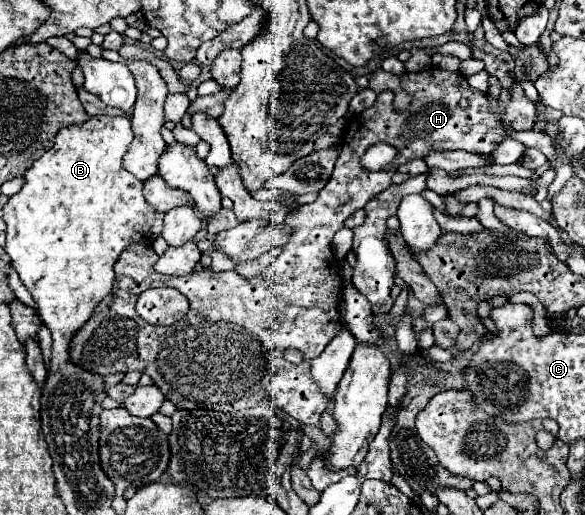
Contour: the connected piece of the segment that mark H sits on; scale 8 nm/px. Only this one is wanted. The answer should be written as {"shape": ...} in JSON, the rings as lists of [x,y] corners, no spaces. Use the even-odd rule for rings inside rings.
{"shape":[[[441,71],[405,73],[401,79],[401,87],[403,91],[415,95],[415,105],[407,113],[399,115],[393,109],[393,93],[383,91],[381,95],[377,95],[375,105],[359,113],[357,119],[349,123],[343,135],[345,145],[341,145],[339,159],[335,163],[335,171],[329,183],[319,191],[319,197],[313,203],[307,203],[301,209],[291,211],[287,215],[285,223],[287,227],[291,227],[291,237],[289,237],[289,243],[281,251],[283,257],[277,257],[259,277],[245,279],[235,271],[213,273],[209,269],[195,271],[193,275],[185,275],[185,277],[165,277],[153,269],[153,265],[157,263],[157,255],[151,245],[129,245],[129,249],[125,249],[115,263],[113,293],[107,295],[97,305],[97,311],[93,311],[93,317],[81,327],[81,331],[73,335],[71,345],[69,345],[69,361],[101,377],[115,375],[115,373],[129,373],[129,371],[147,373],[153,379],[153,383],[165,393],[165,397],[173,401],[177,409],[217,409],[223,413],[235,413],[235,411],[251,409],[259,405],[261,401],[269,399],[279,409],[295,417],[299,423],[319,427],[319,415],[327,409],[327,403],[311,379],[309,361],[321,355],[325,345],[329,345],[329,341],[341,329],[341,315],[339,315],[341,277],[339,277],[339,266],[337,261],[335,262],[335,255],[331,249],[331,239],[343,227],[349,215],[353,215],[357,209],[363,209],[365,203],[373,195],[387,189],[383,187],[385,177],[367,173],[359,165],[359,157],[365,153],[369,145],[377,141],[395,145],[401,151],[401,163],[407,163],[413,159],[425,159],[433,151],[449,151],[449,149],[463,149],[469,153],[487,155],[501,143],[507,127],[515,131],[533,129],[533,121],[535,121],[535,103],[527,99],[519,83],[511,91],[511,105],[499,103],[503,111],[501,115],[497,111],[491,111],[489,97],[485,93],[471,89],[467,81],[457,73],[449,73],[449,75]],[[151,287],[173,287],[181,291],[183,295],[187,295],[191,303],[189,313],[179,323],[169,325],[169,327],[155,327],[155,325],[145,323],[135,313],[135,301],[139,293]],[[291,347],[303,353],[303,363],[295,365],[285,359],[285,351]]]}

